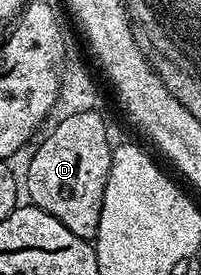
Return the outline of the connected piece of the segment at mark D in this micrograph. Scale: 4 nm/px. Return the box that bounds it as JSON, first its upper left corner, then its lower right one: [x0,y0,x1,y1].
[29,110,113,241]

